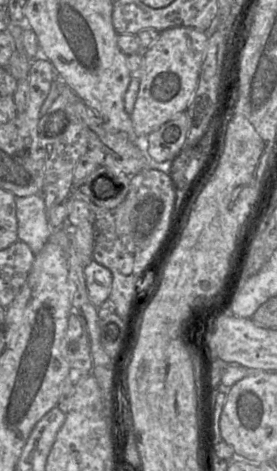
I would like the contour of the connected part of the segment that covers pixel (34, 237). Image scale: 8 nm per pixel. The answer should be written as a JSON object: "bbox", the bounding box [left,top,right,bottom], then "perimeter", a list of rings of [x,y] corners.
{"bbox":[16,194,52,255],"perimeter":[[[41,194],[16,197],[17,235],[37,255],[49,241],[52,229],[46,217],[45,200]]]}

